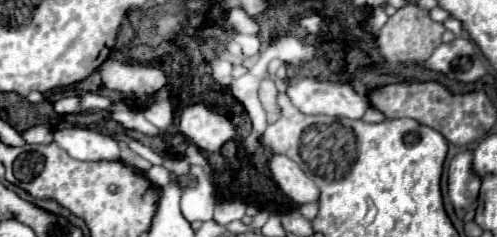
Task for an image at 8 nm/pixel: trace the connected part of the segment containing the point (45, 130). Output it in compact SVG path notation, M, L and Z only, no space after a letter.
M34 126L26 132L22 132L22 138L28 144L50 144L52 142L52 130L48 126Z

